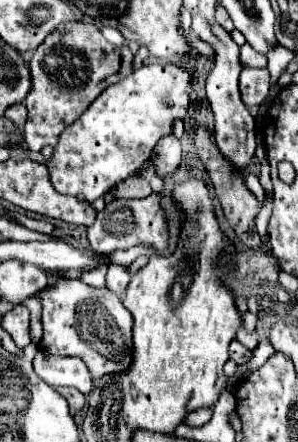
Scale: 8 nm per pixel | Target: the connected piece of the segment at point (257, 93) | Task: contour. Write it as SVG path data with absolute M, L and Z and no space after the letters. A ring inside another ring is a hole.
M242 69L240 73L240 93L246 107L254 109L268 97L270 75L268 69Z

